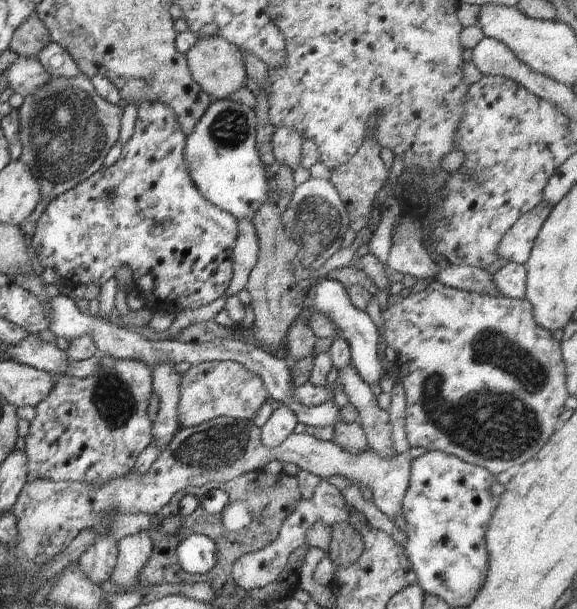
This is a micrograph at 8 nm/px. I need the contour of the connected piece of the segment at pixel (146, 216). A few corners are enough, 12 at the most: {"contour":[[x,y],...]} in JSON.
{"contour":[[163,102],[30,246],[70,288],[131,268],[147,307],[219,299],[237,219]]}

